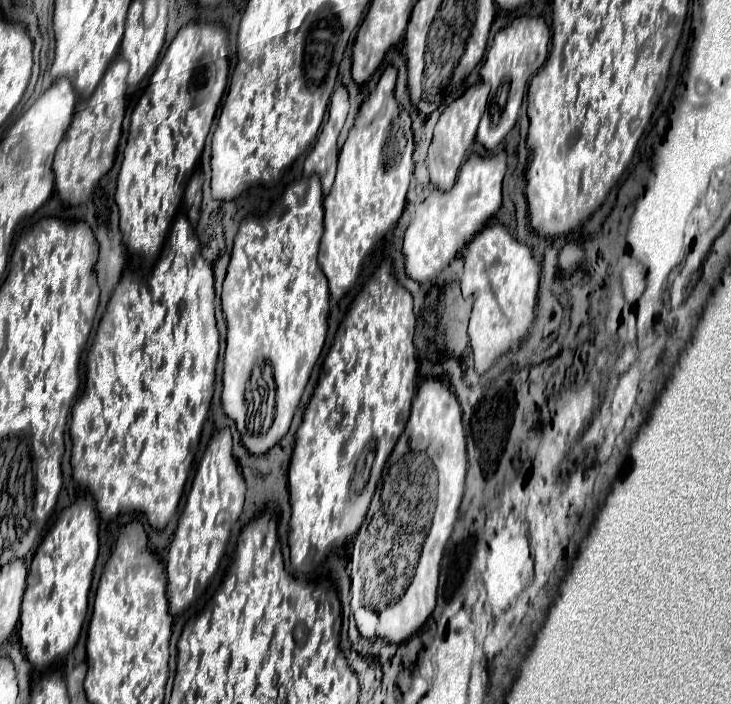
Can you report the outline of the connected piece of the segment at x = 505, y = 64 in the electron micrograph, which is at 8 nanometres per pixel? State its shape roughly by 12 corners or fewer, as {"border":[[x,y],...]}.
{"border":[[542,17],[514,19],[480,67],[490,103],[476,141],[494,149],[516,125],[546,63]]}

